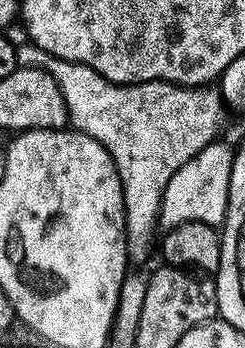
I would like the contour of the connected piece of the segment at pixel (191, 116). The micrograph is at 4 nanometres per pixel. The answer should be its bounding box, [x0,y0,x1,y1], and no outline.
[16,43,228,264]

